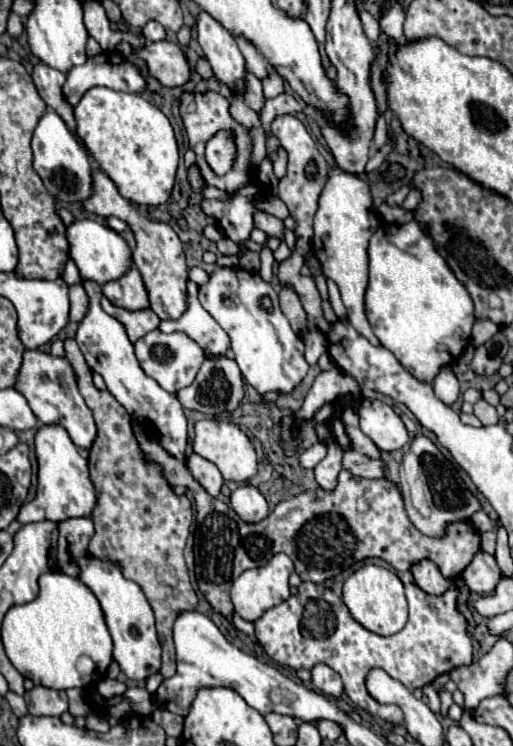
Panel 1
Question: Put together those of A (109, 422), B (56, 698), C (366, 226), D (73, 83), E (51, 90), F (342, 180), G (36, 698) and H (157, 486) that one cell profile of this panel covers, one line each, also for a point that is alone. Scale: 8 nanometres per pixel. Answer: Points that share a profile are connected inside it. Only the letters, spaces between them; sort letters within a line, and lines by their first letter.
A H
B G
C F
D
E

